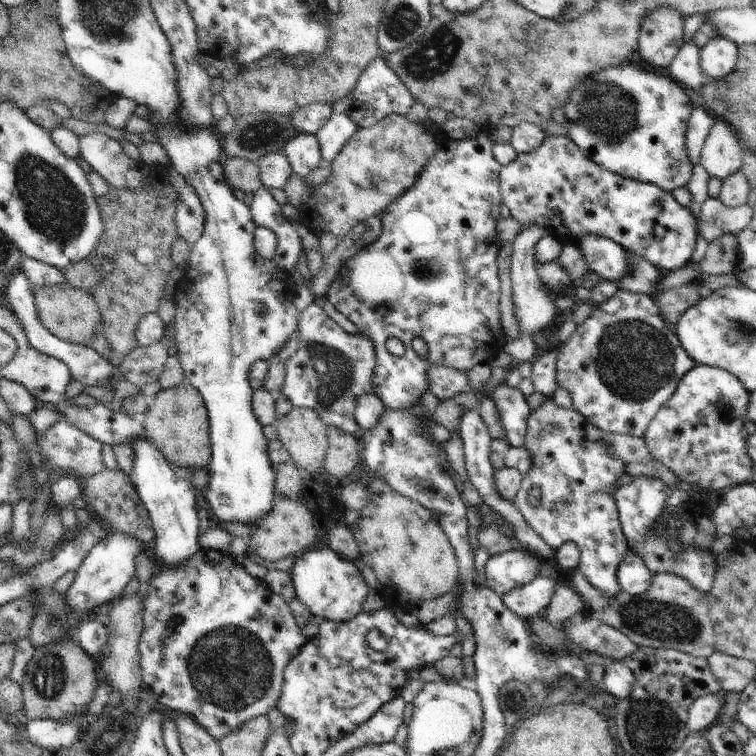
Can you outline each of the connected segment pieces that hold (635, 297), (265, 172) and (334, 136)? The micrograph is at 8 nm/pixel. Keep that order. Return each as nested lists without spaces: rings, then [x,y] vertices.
[[[620,289],[593,308],[591,315],[577,326],[558,354],[556,382],[560,388],[568,390],[572,407],[600,429],[635,437],[644,436],[648,425],[661,406],[674,394],[684,374],[697,365],[680,346],[673,327],[661,316],[655,298]]]
[[[280,150],[262,156],[257,163],[261,184],[269,189],[282,189],[293,174],[286,154]]]
[[[331,114],[316,133],[323,165],[332,162],[342,152],[342,148],[350,137],[354,136],[356,129],[356,124],[352,122],[349,114]]]

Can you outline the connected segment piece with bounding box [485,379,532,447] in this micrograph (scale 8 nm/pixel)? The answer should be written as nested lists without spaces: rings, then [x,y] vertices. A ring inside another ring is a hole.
[[[505,379],[498,382],[498,386],[494,386],[494,390],[490,390],[485,397],[492,398],[496,402],[510,446],[522,447],[528,428],[528,418],[532,411],[520,389],[509,386]]]

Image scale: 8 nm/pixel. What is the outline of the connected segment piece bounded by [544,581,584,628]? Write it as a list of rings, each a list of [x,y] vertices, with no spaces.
[[[566,581],[556,584],[556,592],[548,605],[548,614],[545,616],[548,622],[554,628],[560,628],[562,622],[569,619],[570,616],[584,611],[582,597]]]

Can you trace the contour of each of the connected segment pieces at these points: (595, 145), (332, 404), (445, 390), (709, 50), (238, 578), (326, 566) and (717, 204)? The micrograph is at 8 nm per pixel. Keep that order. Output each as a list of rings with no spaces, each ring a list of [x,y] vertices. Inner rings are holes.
[[[637,58],[626,60],[622,66],[598,70],[570,90],[568,102],[563,106],[568,128],[564,128],[563,132],[582,150],[586,158],[606,170],[624,178],[655,184],[671,193],[690,182],[694,165],[686,150],[686,131],[694,106],[684,88],[686,86],[670,78],[670,74],[651,69]]]
[[[312,302],[308,307],[299,313],[298,329],[300,331],[299,349],[286,361],[286,376],[284,384],[276,393],[279,396],[281,391],[293,407],[310,408],[322,419],[328,427],[340,428],[350,434],[361,435],[360,426],[356,422],[356,406],[358,398],[364,394],[375,394],[374,386],[374,366],[376,366],[376,354],[373,350],[372,339],[368,336],[356,336],[348,334],[342,326],[336,323],[326,314],[324,309]]]
[[[432,366],[432,368],[426,370],[426,376],[430,380],[428,392],[432,392],[440,401],[452,398],[460,391],[468,389],[466,372],[455,368]]]
[[[724,37],[711,38],[699,49],[700,68],[707,79],[722,80],[726,78],[738,60],[738,47]]]
[[[204,547],[199,548],[186,562],[178,568],[178,573],[166,573],[166,567],[158,558],[152,557],[155,566],[154,573],[150,578],[148,596],[143,602],[143,630],[138,642],[138,652],[140,652],[140,672],[142,672],[143,684],[148,687],[155,697],[158,704],[168,708],[176,714],[186,718],[194,718],[214,740],[222,740],[230,730],[236,730],[244,722],[250,722],[252,718],[268,714],[272,708],[278,704],[278,698],[282,694],[282,683],[284,678],[284,668],[288,666],[291,658],[298,654],[298,650],[307,641],[302,634],[302,629],[298,626],[290,607],[285,600],[274,594],[264,583],[250,575],[243,566],[240,566],[229,554],[224,554],[215,550],[208,550]]]
[[[322,548],[304,552],[300,558],[294,559],[293,564],[291,577],[297,598],[308,607],[314,618],[348,622],[360,614],[370,587],[353,561],[332,549]]]
[[[708,197],[698,216],[698,234],[702,234],[706,242],[712,242],[726,233],[737,235],[750,224],[753,212],[747,204],[729,207],[718,197]]]

